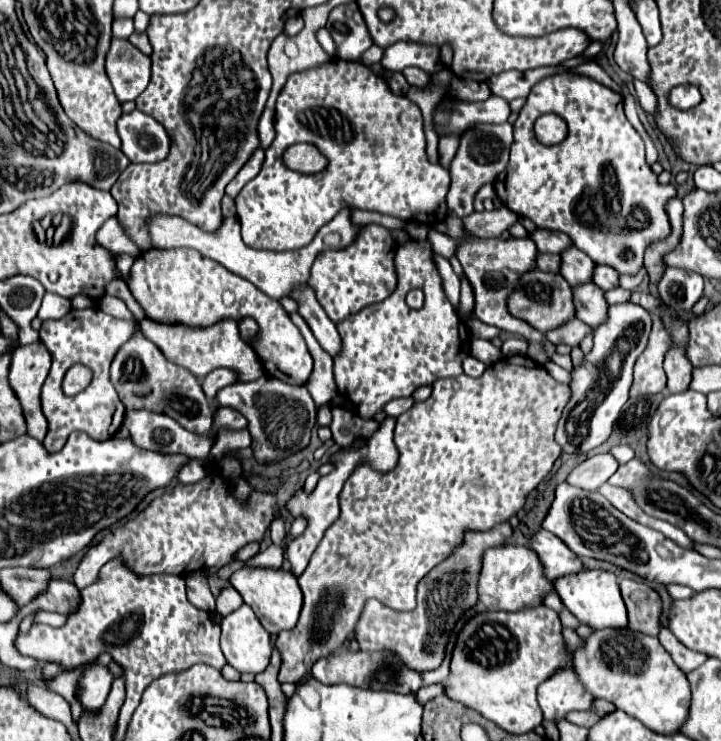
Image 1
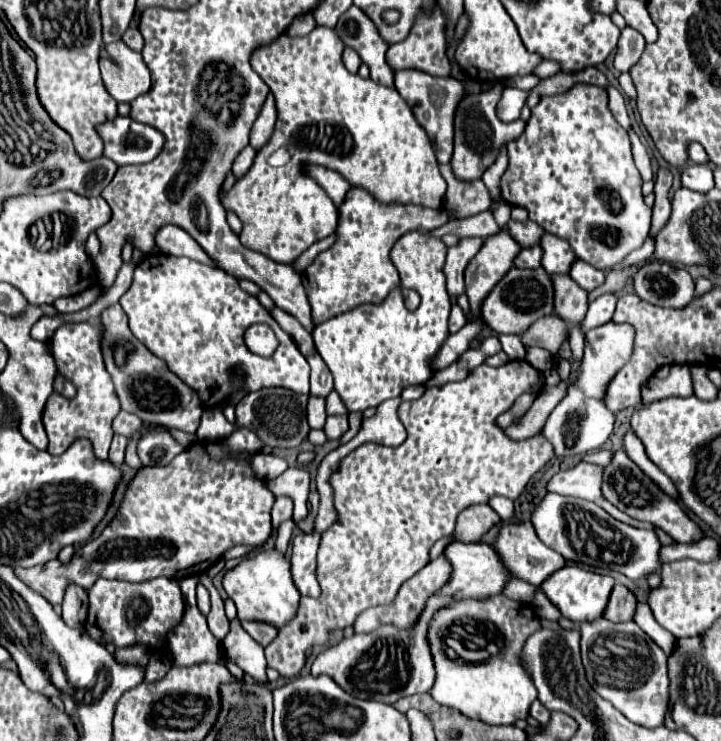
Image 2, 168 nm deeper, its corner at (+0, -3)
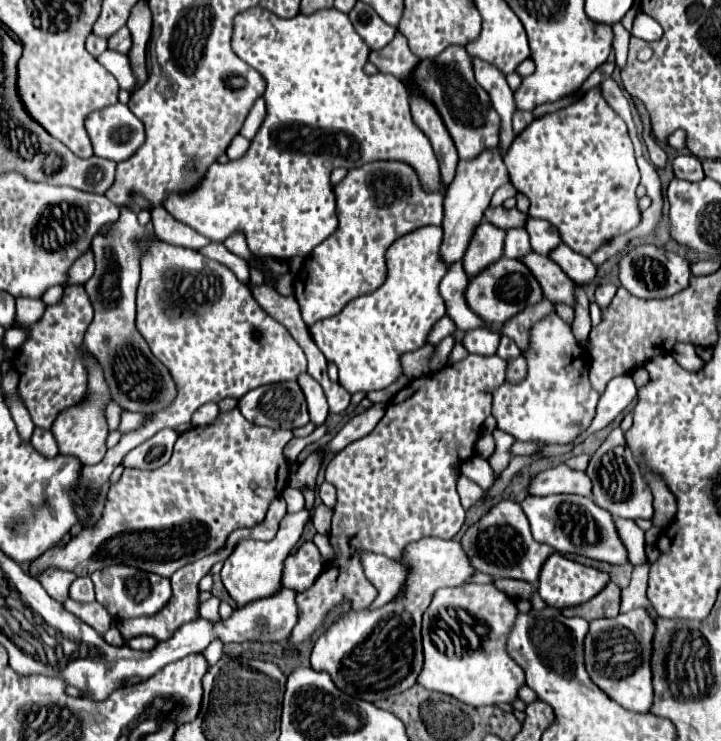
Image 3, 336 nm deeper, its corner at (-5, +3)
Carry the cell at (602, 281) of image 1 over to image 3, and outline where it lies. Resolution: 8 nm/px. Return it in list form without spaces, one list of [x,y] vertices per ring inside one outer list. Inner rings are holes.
[[[560,244],[556,250],[552,250],[550,258],[572,278],[576,284],[590,284],[596,278],[596,266],[592,264],[590,258],[580,256],[572,252],[568,246]]]

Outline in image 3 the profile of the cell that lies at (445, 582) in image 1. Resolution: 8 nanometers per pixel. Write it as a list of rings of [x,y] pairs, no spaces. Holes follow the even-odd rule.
[[[460,476],[460,480],[458,480],[458,494],[460,494],[462,506],[466,510],[470,510],[478,500],[482,500],[484,490],[478,484],[474,484],[472,480],[468,480],[466,476]]]

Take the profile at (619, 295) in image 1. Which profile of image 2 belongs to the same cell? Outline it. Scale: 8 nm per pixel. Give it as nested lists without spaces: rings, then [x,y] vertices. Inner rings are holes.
[[[603,294],[599,296],[595,302],[589,304],[587,316],[583,320],[583,330],[591,330],[595,326],[607,324],[615,312],[615,304],[617,304],[617,296],[615,294]]]

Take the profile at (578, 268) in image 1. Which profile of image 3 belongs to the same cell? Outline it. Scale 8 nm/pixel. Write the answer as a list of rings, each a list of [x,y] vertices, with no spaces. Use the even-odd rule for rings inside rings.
[[[528,218],[526,230],[530,234],[532,250],[542,256],[548,256],[548,252],[552,252],[552,248],[560,246],[560,236],[558,236],[556,228],[552,228],[552,224],[548,224],[544,220]]]

